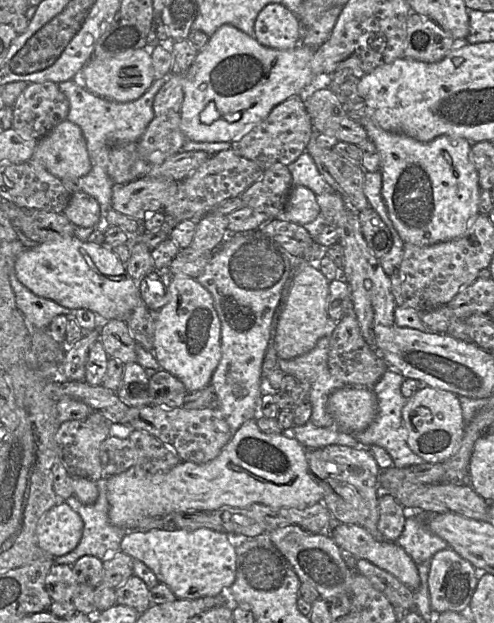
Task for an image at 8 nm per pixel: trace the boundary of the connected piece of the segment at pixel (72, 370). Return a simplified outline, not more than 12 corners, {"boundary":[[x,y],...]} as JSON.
{"boundary":[[98,328],[65,352],[58,376],[47,382],[85,382],[89,349],[100,341]]}

